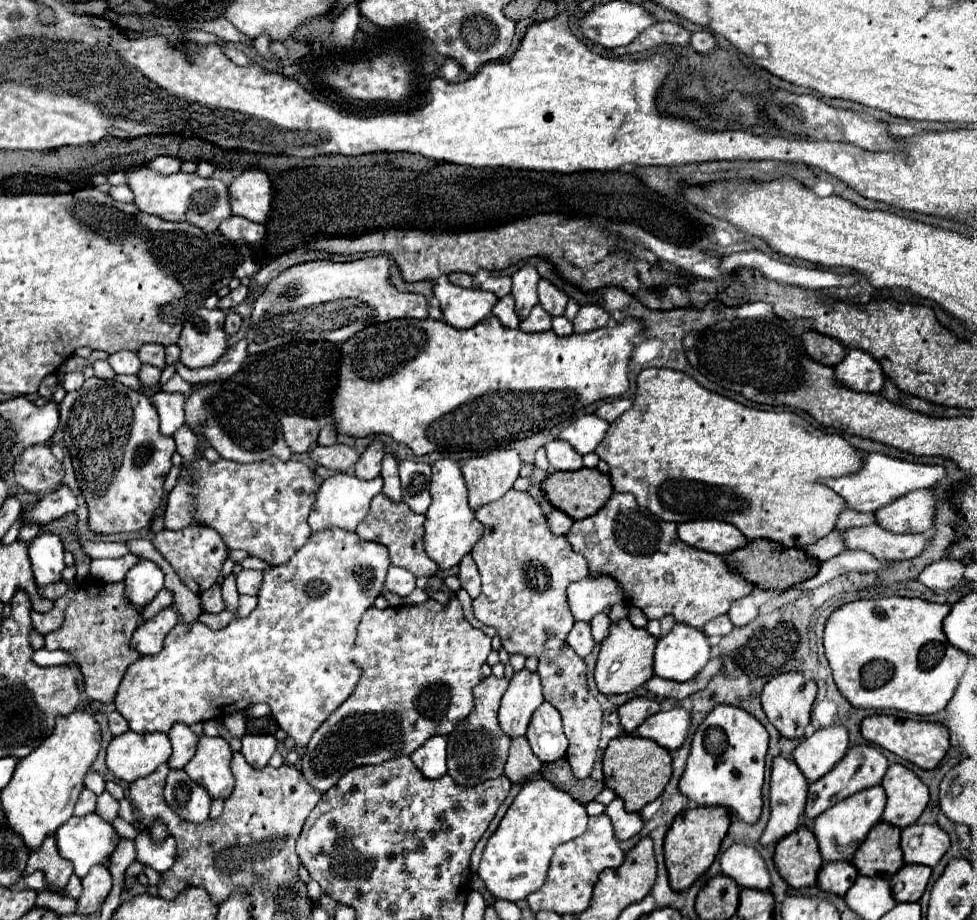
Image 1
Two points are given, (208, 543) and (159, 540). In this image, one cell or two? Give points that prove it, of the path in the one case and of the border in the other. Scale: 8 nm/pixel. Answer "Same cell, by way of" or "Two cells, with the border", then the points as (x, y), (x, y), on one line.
Same cell, by way of (202, 540), (199, 553), (171, 548)

